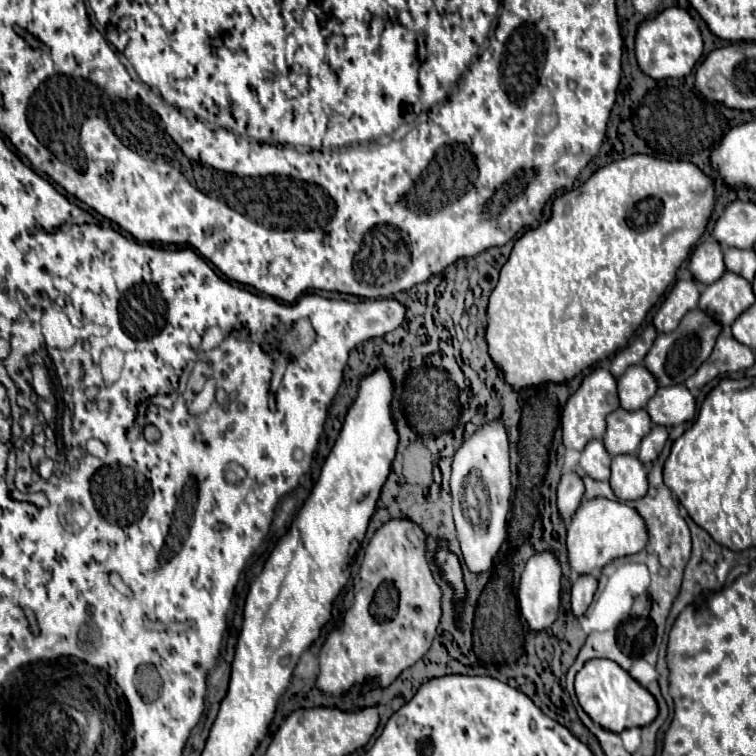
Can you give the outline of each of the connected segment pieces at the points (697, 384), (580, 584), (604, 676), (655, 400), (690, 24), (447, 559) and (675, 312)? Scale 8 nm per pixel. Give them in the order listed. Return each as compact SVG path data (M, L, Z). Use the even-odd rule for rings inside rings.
M721 334L717 338L713 354L703 362L703 366L693 376L685 380L685 386L689 390L701 388L707 382L711 382L715 376L751 368L753 362L755 362L755 354L747 346L743 346L741 342L735 342L731 334Z
M581 574L575 582L573 582L573 588L571 588L571 610L573 614L583 614L591 600L593 600L593 594L597 590L597 576L595 574ZM573 588L575 588L575 594L573 594Z
M591 660L575 676L575 692L581 708L591 716L593 722L601 724L611 732L623 732L633 726L647 726L657 718L659 706L653 694L643 688L613 660Z
M659 386L655 396L645 406L653 424L677 426L695 418L695 398L691 392L679 386Z
M677 6L665 8L655 18L639 24L637 36L635 36L635 54L637 54L639 68L647 76L655 80L683 78L693 70L693 66L703 56L703 36L687 10L677 8Z
M441 546L439 554L437 554L437 562L439 562L441 568L443 568L443 576L445 576L445 580L447 580L451 586L455 586L455 598L461 600L461 598L465 596L465 590L463 590L461 566L459 566L457 556L449 554L449 552L445 550L445 546Z
M695 278L679 280L671 288L671 292L663 300L663 304L659 306L659 310L657 310L655 318L653 318L655 328L659 332L675 330L679 326L679 320L683 318L683 314L687 314L689 310L697 308L699 296L701 296L701 288L699 288Z

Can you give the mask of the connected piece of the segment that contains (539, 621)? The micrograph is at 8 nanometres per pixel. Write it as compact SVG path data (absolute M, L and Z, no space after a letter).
M553 550L537 552L527 560L527 566L525 566L525 570L521 574L521 580L519 580L517 598L519 598L519 612L533 630L543 630L543 628L547 628L555 622L557 612L559 612L561 576L563 576L561 574L561 564L559 564L559 558Z

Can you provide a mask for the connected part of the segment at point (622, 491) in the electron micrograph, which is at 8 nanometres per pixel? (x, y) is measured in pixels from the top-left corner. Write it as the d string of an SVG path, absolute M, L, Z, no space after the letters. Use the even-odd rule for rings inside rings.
M619 454L611 462L611 488L621 500L637 500L647 492L647 472L635 454Z

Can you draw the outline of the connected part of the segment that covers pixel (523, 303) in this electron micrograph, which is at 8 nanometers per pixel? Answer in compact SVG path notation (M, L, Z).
M633 154L623 160L611 162L609 166L599 168L585 184L557 196L553 200L551 216L547 218L547 222L539 222L539 224L527 228L527 232L515 242L515 246L509 254L509 260L501 268L497 288L493 290L493 294L489 298L489 308L487 308L489 326L487 326L485 338L489 344L489 354L495 360L495 364L501 368L501 372L505 374L507 382L511 382L511 386L519 386L519 390L523 386L533 386L533 384L541 384L541 382L563 382L563 380L573 378L581 370L589 368L591 364L607 358L613 350L623 348L627 344L627 340L631 338L631 334L645 320L647 312L661 300L665 290L675 280L675 272L679 270L681 262L689 256L691 248L703 236L707 222L713 214L713 208L715 208L713 194L715 194L715 182L707 174L703 174L703 170L697 164L685 162L685 160L669 162L669 160L647 156L647 154Z

